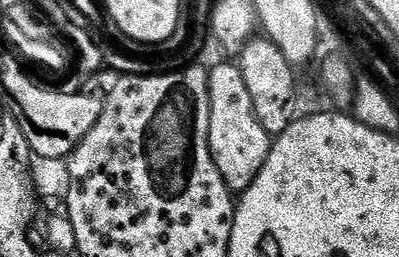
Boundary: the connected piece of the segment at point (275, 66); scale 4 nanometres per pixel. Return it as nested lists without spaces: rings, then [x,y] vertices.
[[[260,34],[249,40],[238,53],[238,63],[242,70],[242,79],[246,82],[246,90],[250,94],[250,102],[254,104],[254,114],[273,138],[282,135],[292,124],[294,113],[292,103],[296,100],[296,76],[294,66],[282,54],[282,50],[273,40]]]

